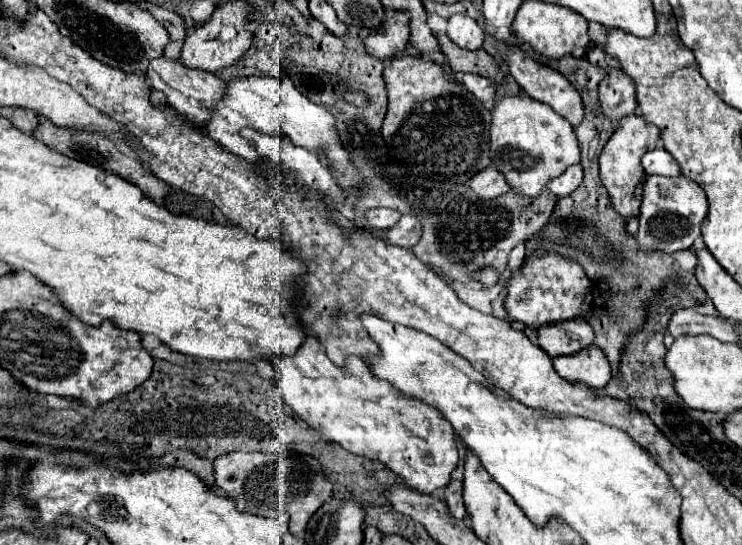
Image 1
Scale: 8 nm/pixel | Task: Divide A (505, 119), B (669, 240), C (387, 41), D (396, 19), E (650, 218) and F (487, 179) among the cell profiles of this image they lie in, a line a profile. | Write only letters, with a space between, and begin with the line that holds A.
A
B E
C D
F

